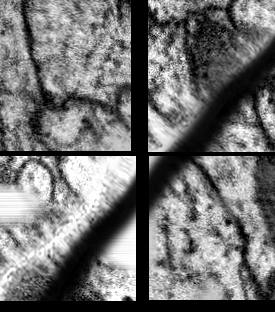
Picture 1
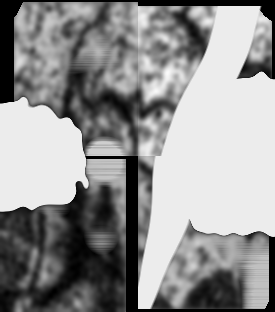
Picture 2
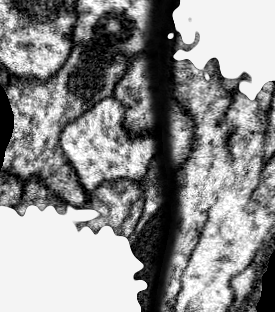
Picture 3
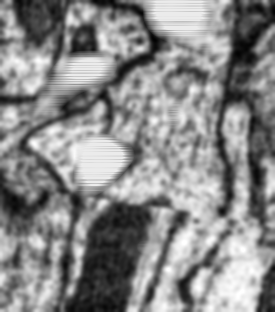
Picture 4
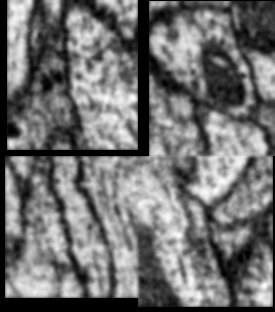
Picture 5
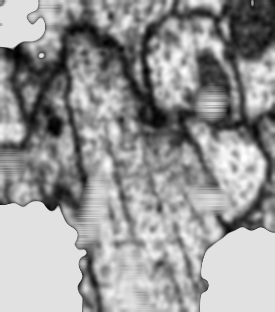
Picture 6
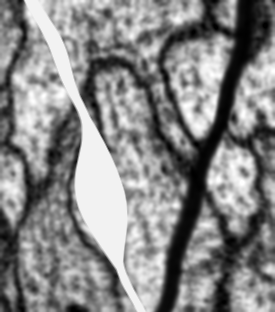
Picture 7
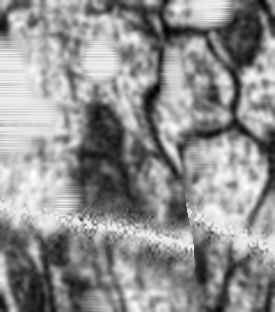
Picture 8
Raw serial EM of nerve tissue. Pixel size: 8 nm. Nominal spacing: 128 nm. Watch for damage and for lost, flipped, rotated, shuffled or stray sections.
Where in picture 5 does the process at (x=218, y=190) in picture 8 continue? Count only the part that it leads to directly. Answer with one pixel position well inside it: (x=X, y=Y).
(x=237, y=151)

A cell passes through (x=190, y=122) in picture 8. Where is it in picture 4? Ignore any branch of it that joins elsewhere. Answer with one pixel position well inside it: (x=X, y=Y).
(x=95, y=38)

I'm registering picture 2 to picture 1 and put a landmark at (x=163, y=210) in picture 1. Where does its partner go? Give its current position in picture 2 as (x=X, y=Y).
(x=93, y=261)

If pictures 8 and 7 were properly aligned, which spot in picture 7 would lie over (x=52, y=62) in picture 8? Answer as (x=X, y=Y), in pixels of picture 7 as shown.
(x=76, y=54)

